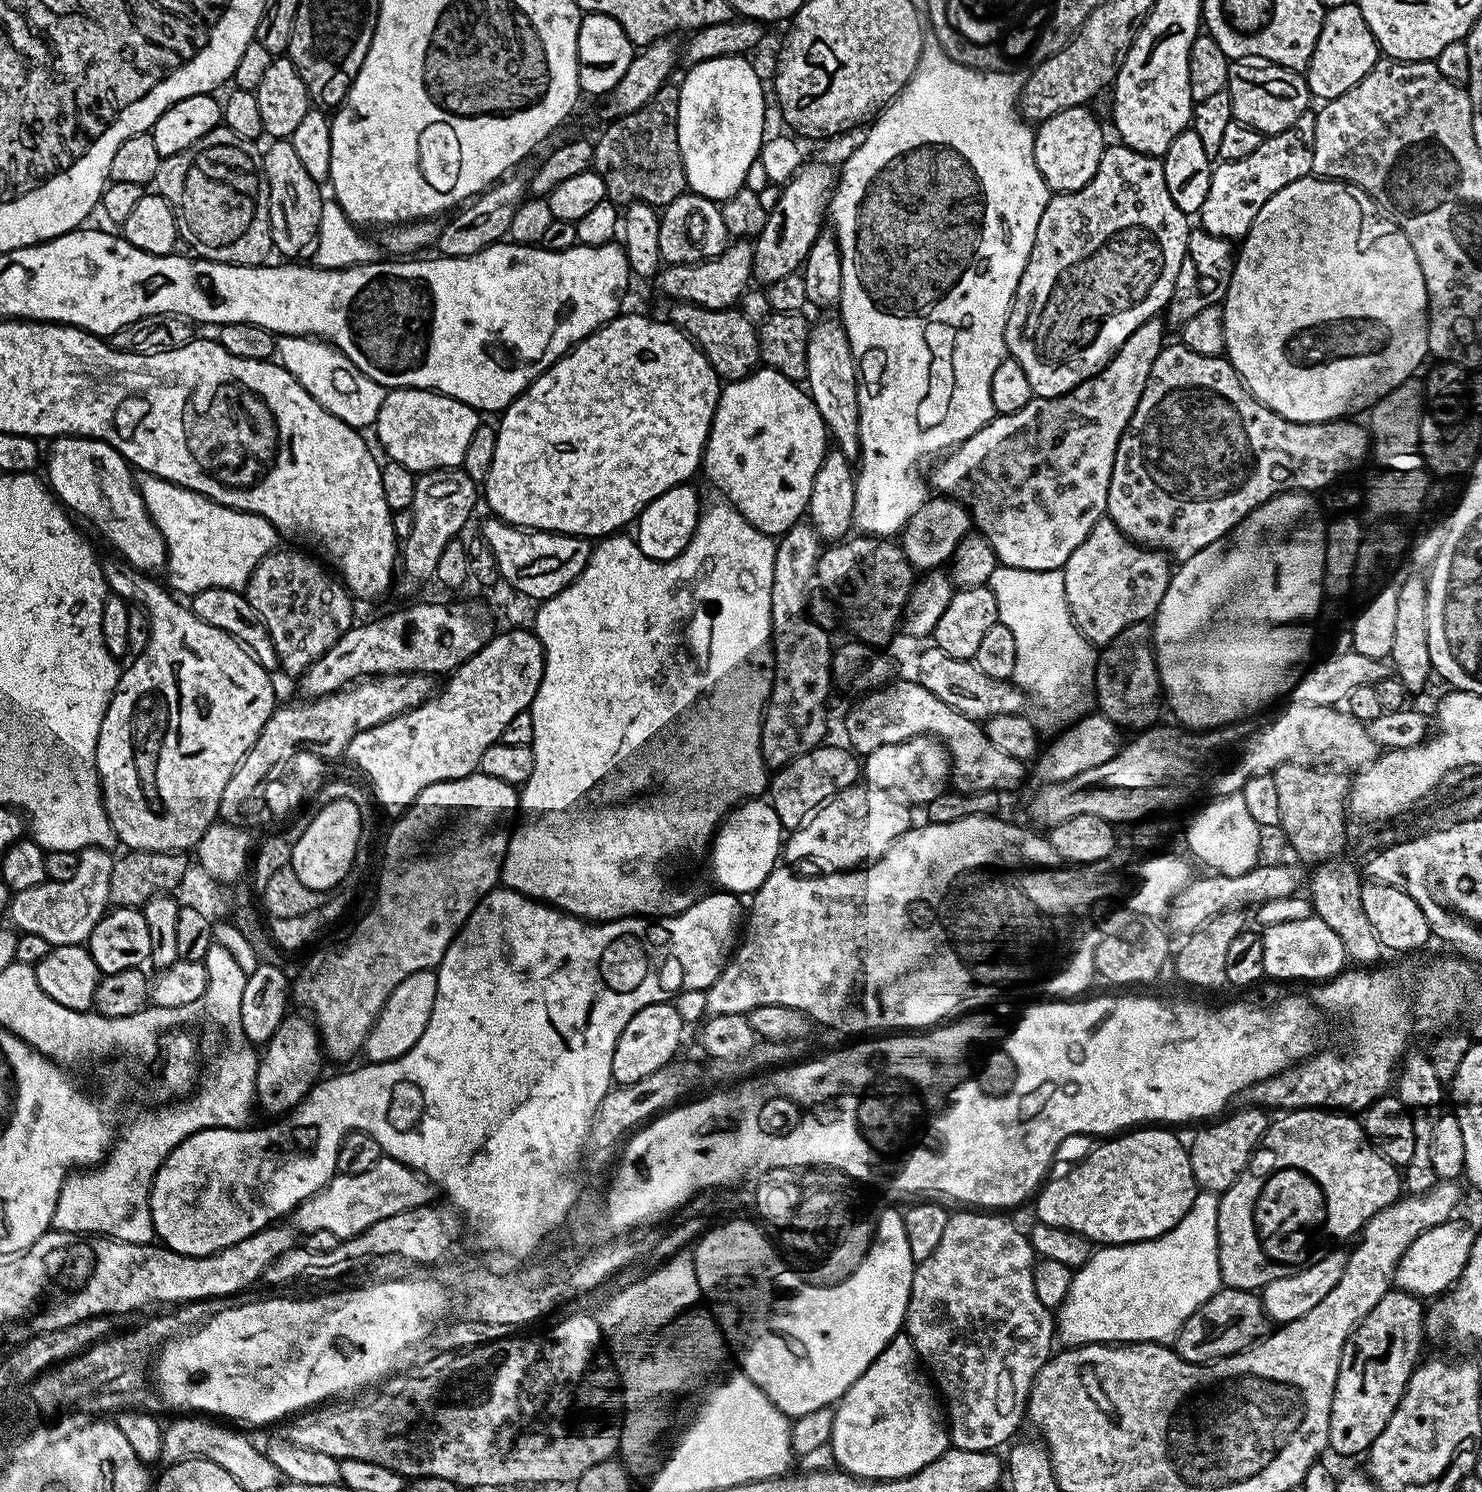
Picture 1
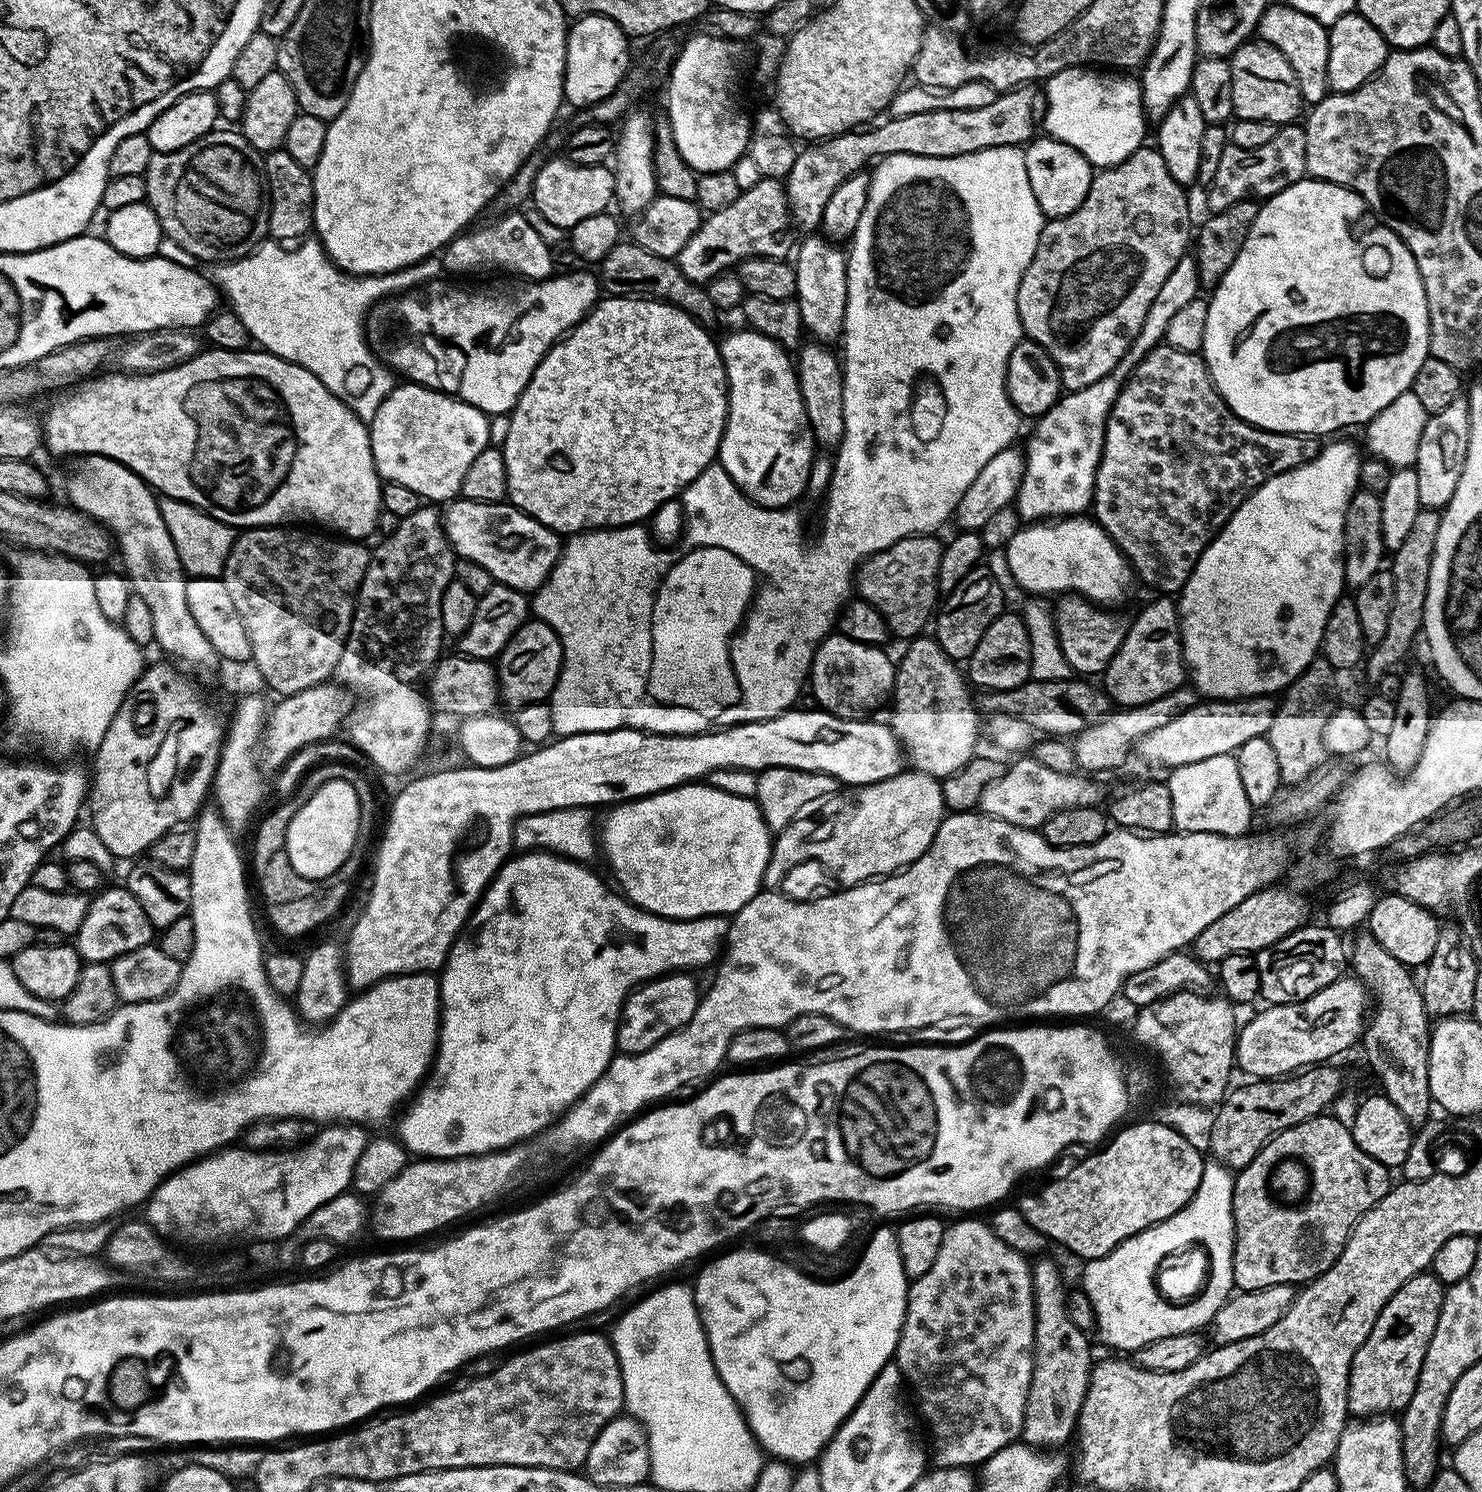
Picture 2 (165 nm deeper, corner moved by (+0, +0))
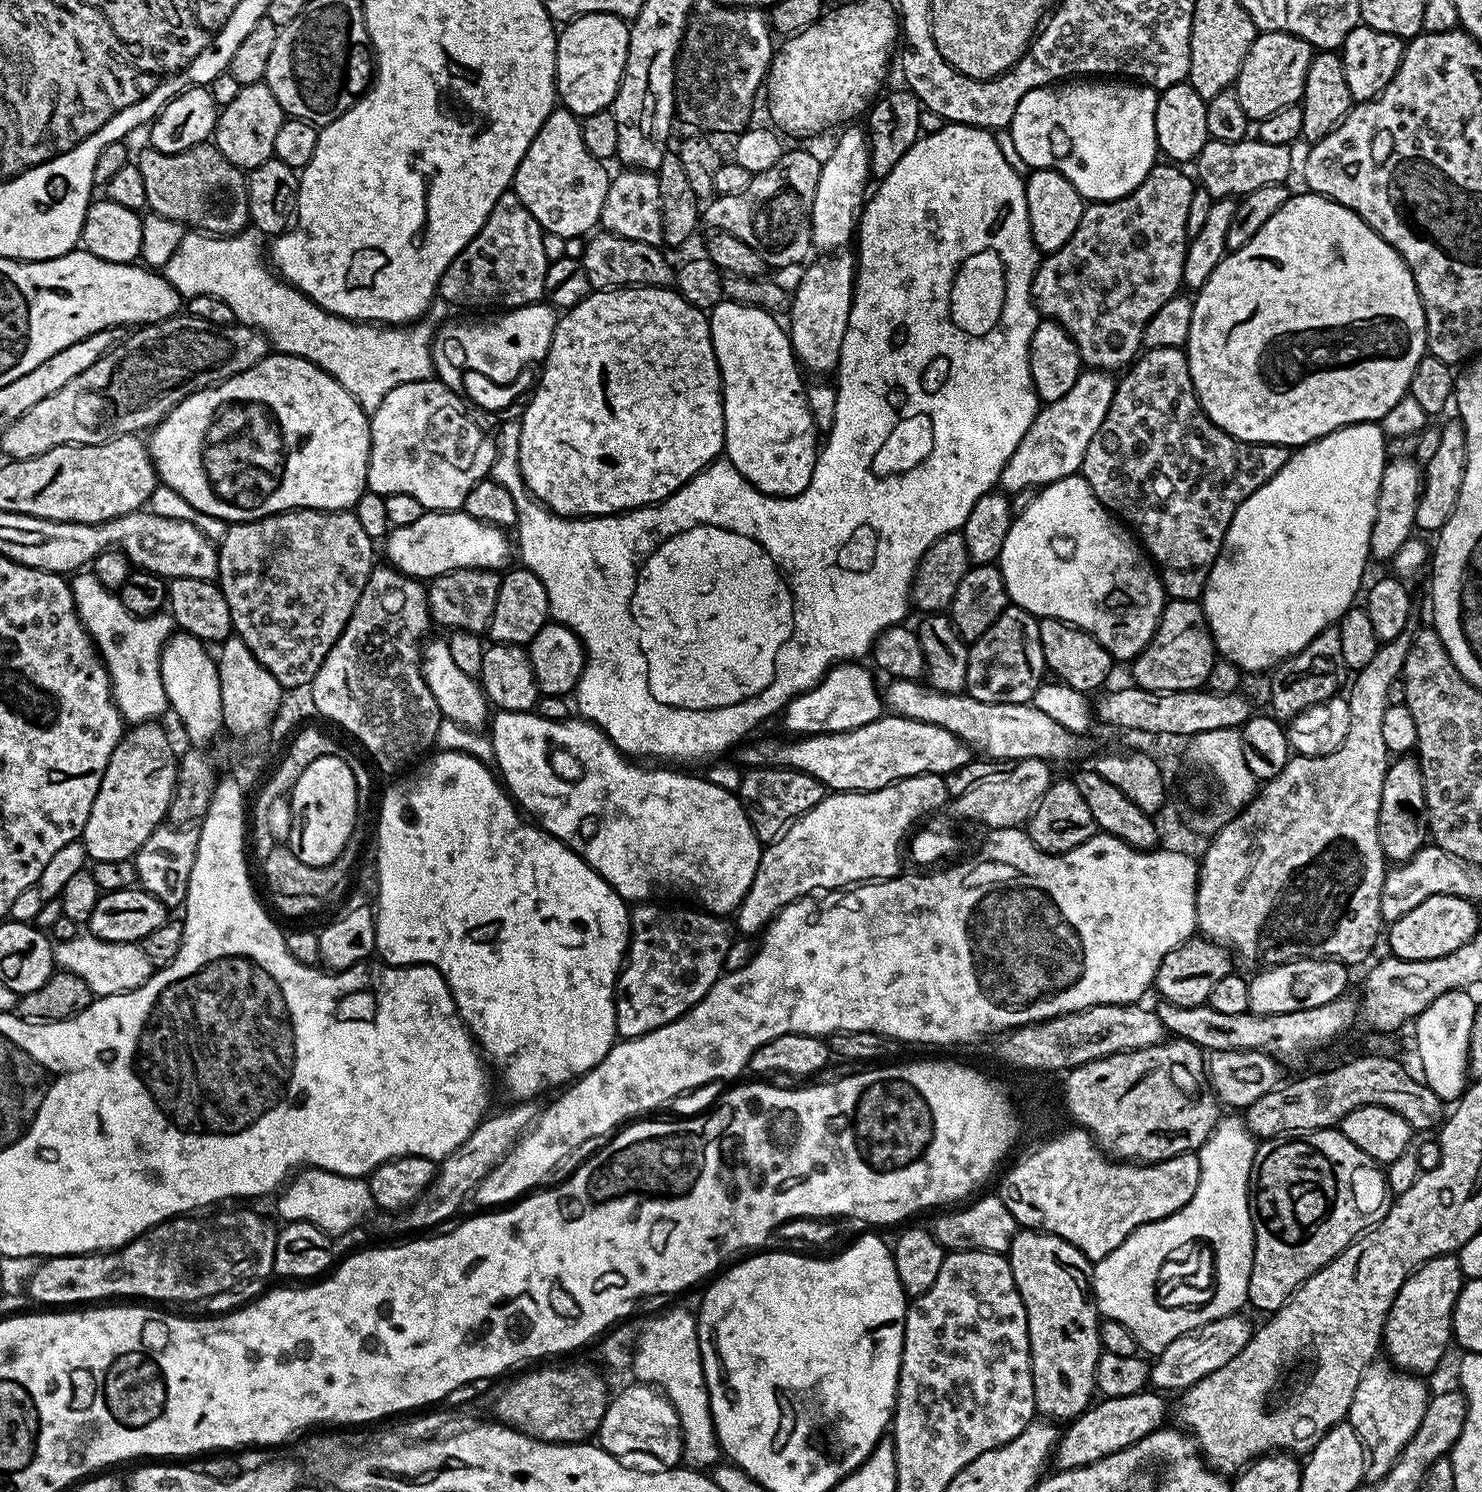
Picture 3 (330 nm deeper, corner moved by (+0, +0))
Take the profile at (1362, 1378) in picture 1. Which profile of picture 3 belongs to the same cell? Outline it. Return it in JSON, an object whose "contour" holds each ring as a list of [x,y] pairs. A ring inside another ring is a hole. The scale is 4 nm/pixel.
{"contour":[[[1455,1255],[1435,1256],[1433,1260],[1428,1260],[1417,1268],[1412,1275],[1406,1278],[1402,1290],[1394,1298],[1394,1302],[1388,1311],[1388,1317],[1384,1323],[1384,1334],[1382,1337],[1383,1351],[1388,1351],[1387,1359],[1393,1365],[1407,1370],[1413,1374],[1425,1374],[1432,1372],[1440,1364],[1440,1359],[1444,1356],[1444,1351],[1448,1348],[1448,1343],[1453,1343],[1452,1335],[1452,1311],[1456,1305],[1456,1299],[1460,1293],[1462,1283],[1462,1273],[1460,1262]]]}

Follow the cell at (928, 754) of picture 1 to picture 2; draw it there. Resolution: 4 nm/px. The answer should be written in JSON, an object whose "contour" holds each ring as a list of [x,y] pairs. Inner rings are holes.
{"contour":[[[916,638],[909,643],[906,656],[896,665],[896,687],[890,700],[890,704],[893,704],[890,727],[898,738],[907,763],[915,771],[930,774],[943,782],[950,774],[962,770],[962,766],[966,766],[966,762],[977,755],[976,739],[982,736],[982,716],[968,688],[970,684],[961,665],[948,657],[936,639]]]}

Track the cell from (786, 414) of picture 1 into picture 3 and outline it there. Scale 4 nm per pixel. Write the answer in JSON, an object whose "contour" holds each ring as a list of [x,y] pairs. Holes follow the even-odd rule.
{"contour":[[[724,300],[717,308],[711,309],[710,323],[712,325],[712,345],[716,361],[720,367],[720,386],[724,397],[724,447],[726,459],[732,463],[747,480],[768,496],[797,496],[810,482],[812,472],[816,469],[816,457],[818,455],[818,429],[812,411],[808,405],[808,394],[806,383],[800,375],[802,369],[797,361],[796,355],[792,352],[792,343],[788,341],[787,331],[782,327],[781,321],[761,308],[751,308],[745,304],[736,304],[733,300]]]}

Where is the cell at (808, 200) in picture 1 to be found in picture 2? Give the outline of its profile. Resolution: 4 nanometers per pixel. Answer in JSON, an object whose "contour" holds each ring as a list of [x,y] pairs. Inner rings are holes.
{"contour":[[[1021,86],[1013,88],[1010,92],[1001,92],[993,95],[994,98],[989,104],[980,104],[977,108],[928,108],[925,112],[908,112],[905,116],[896,116],[893,120],[886,121],[885,124],[877,123],[872,126],[877,128],[869,127],[867,130],[844,132],[841,136],[830,136],[804,146],[808,148],[801,147],[796,153],[794,166],[786,177],[788,214],[791,223],[795,227],[797,224],[802,230],[801,233],[815,233],[824,223],[824,211],[826,202],[830,202],[830,194],[834,194],[834,190],[838,190],[838,186],[842,186],[846,178],[850,178],[856,172],[865,171],[869,165],[885,156],[893,156],[901,152],[918,154],[926,158],[954,158],[962,154],[974,154],[978,150],[1027,145],[1038,132],[1036,92],[1032,88],[1035,87]]]}

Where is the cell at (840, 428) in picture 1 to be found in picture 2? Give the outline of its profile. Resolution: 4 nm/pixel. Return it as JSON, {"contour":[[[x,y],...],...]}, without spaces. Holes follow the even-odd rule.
{"contour":[[[808,234],[803,239],[794,259],[798,278],[794,299],[800,303],[802,322],[809,337],[820,342],[839,341],[844,330],[848,297],[848,257],[839,243],[823,235]]]}

